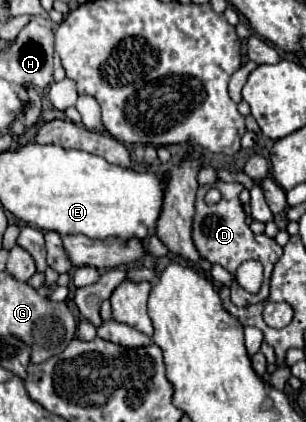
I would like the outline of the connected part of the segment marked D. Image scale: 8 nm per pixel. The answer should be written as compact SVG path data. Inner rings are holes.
M216 180L214 184L210 186L200 186L198 188L198 196L196 196L196 216L194 216L194 224L192 224L192 240L194 240L194 246L198 250L198 254L202 258L206 258L208 262L212 264L220 264L224 266L232 276L236 274L238 266L246 260L258 260L262 266L264 266L264 282L262 282L262 288L258 294L250 294L246 292L236 280L232 282L230 286L230 298L236 306L246 306L246 304L258 304L262 302L266 296L268 296L268 282L270 282L270 276L272 276L272 268L274 264L278 262L278 258L282 256L282 246L276 244L274 238L268 238L266 234L254 234L250 230L250 226L246 224L246 214L244 214L244 208L242 208L242 202L238 198L240 190L244 186L238 184L238 182L222 182L222 180ZM208 188L218 188L220 194L222 194L222 200L214 206L208 206L204 202L204 194Z

